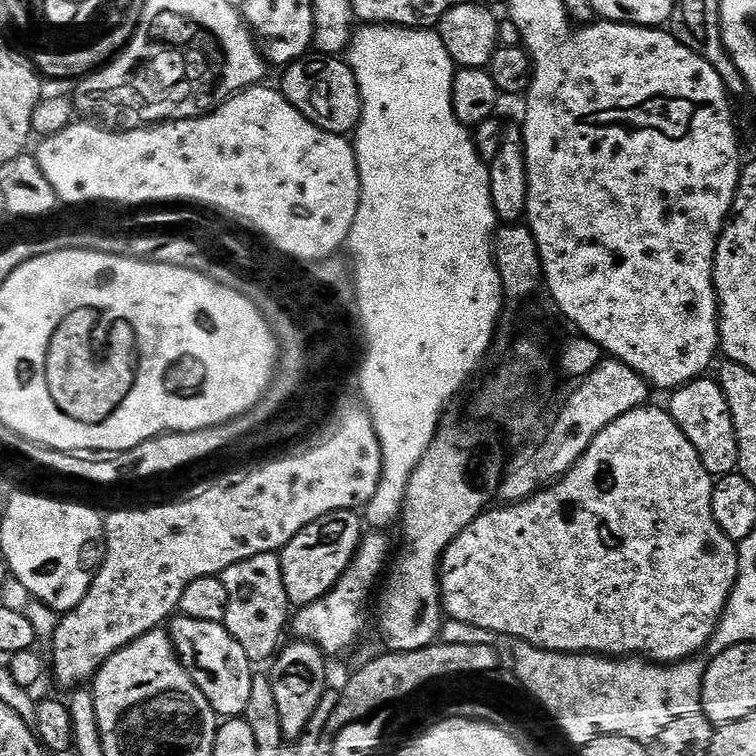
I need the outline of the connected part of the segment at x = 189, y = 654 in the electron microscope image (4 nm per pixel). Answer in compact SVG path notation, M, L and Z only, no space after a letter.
M176 614L171 617L166 631L180 665L186 674L190 674L194 686L202 690L213 713L220 718L243 717L248 711L254 664L249 660L246 650L242 650L242 646L230 638L223 623L201 622L198 618Z

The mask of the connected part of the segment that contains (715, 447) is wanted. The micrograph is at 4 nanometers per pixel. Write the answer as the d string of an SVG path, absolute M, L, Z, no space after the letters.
M701 378L683 384L671 393L672 401L666 404L667 411L672 413L674 422L690 438L694 450L698 450L698 458L702 458L702 466L713 478L731 476L737 471L740 463L740 451L736 441L734 422L730 414L730 406L724 397L724 391L715 379Z

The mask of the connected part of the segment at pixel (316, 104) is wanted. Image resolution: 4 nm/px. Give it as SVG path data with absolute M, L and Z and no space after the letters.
M324 54L319 58L321 60L305 58L287 65L283 69L283 94L314 126L323 132L333 132L335 136L347 137L355 133L356 124L360 120L358 82L343 59L332 54Z

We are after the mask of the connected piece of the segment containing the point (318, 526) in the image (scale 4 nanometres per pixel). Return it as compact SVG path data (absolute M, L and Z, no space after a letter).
M355 511L331 512L306 526L279 553L282 582L286 586L288 603L303 606L322 598L336 585L348 569L360 545L362 527Z

